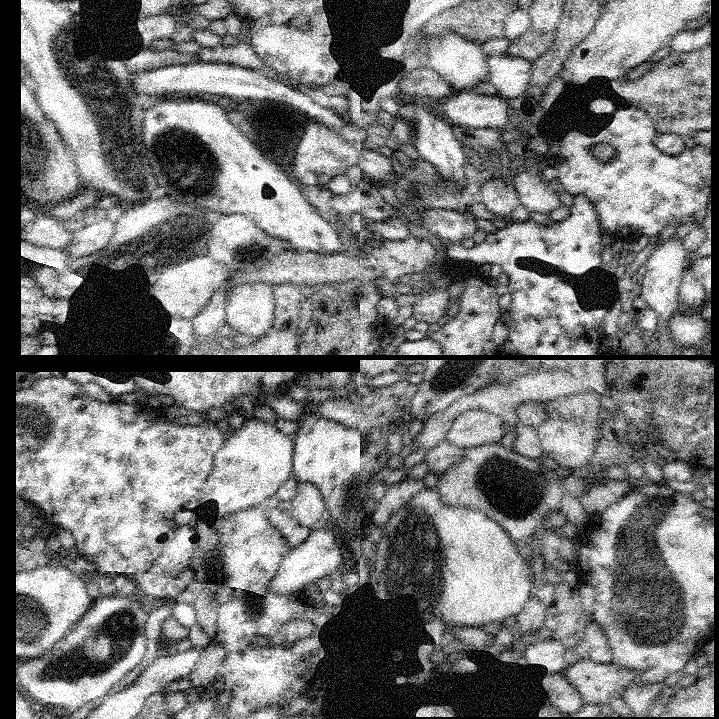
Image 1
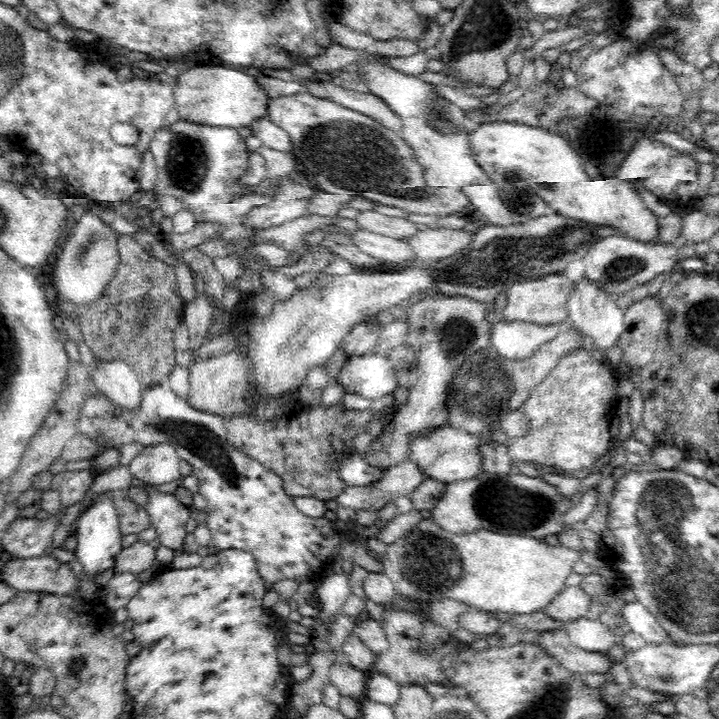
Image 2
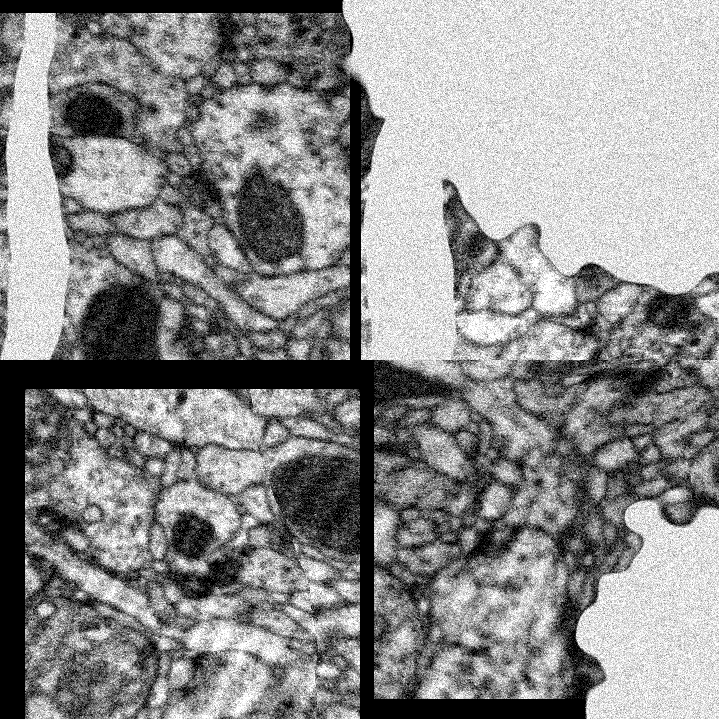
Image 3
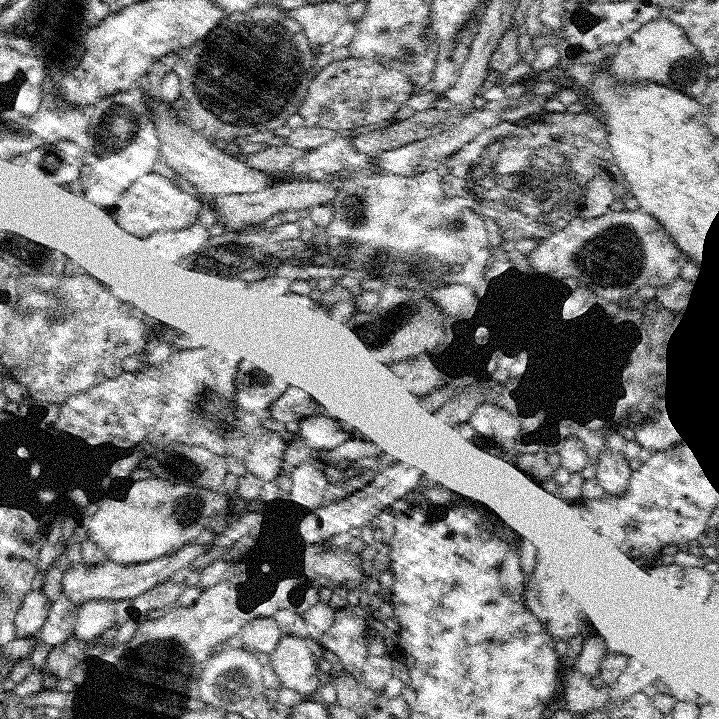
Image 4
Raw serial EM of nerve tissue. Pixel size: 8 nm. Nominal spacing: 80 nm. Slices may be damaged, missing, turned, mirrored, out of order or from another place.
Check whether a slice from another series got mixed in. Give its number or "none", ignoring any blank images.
none

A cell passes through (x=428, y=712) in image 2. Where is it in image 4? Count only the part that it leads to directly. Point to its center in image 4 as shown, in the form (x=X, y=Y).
(x=261, y=634)

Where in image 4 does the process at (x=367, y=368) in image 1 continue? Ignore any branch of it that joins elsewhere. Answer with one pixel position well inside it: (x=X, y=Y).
(x=191, y=400)

